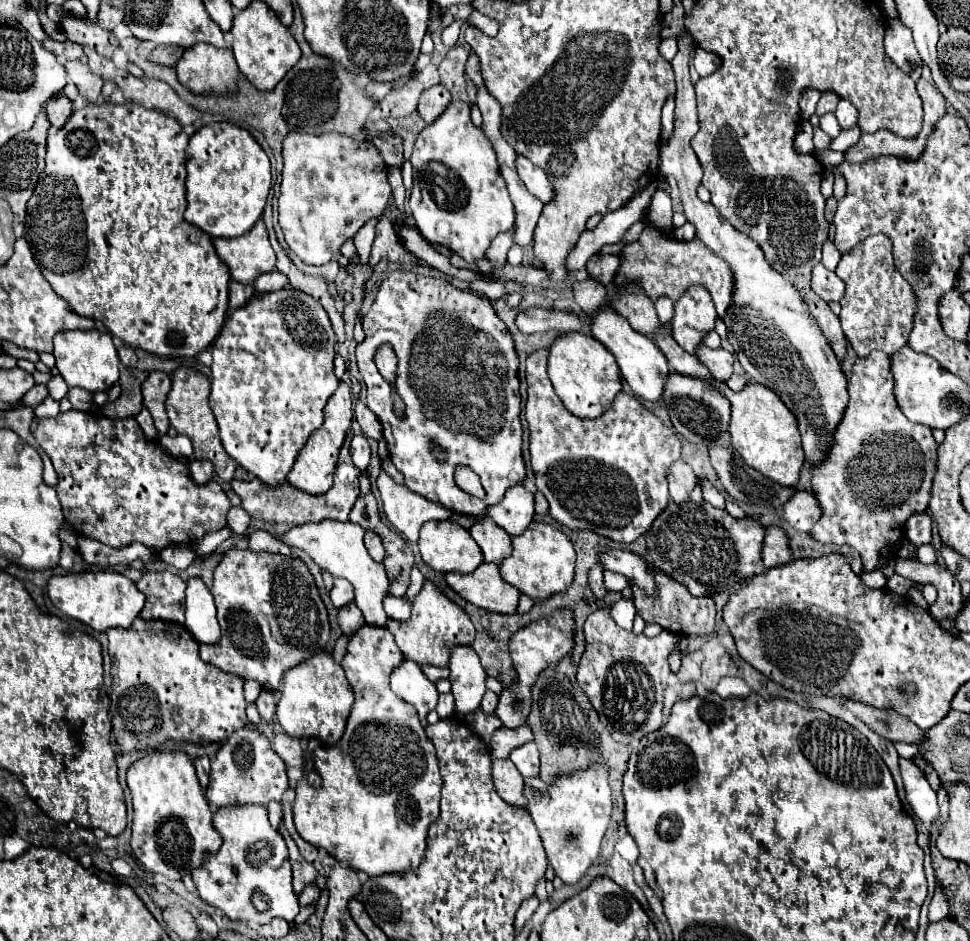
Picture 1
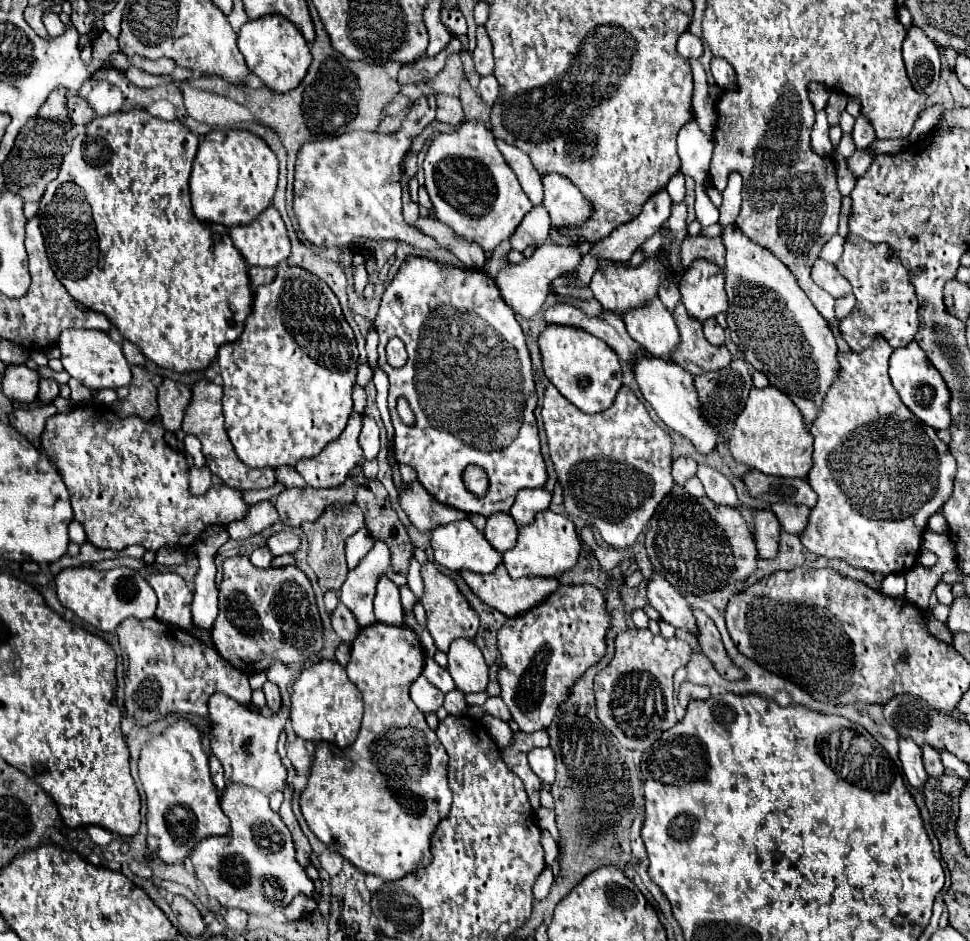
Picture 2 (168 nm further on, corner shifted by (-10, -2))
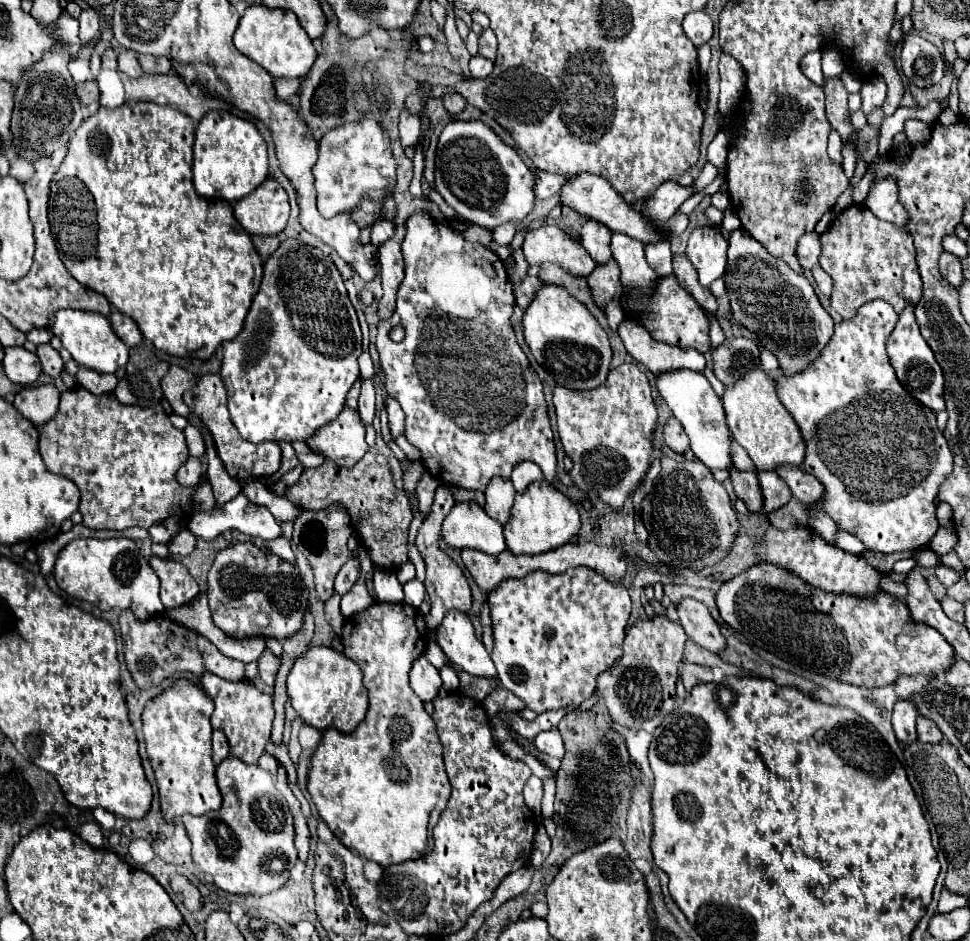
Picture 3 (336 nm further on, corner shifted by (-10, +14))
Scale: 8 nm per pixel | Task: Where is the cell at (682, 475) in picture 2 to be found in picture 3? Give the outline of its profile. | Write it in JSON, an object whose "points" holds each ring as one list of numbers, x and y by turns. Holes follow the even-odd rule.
{"points":[[670,418,668,424,664,426,664,440,674,452,680,452,680,454,684,454,690,448,690,440,688,440,684,428,674,418]]}

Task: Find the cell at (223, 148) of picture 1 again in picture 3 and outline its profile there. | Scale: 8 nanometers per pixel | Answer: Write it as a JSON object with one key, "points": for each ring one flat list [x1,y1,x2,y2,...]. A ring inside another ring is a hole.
{"points":[[208,112,198,128,193,147,193,184,202,198,238,202,268,178,268,146,258,128,230,112]]}

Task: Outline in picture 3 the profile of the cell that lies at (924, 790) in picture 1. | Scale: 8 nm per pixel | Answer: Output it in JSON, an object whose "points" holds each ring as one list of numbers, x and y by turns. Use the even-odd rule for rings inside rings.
{"points":[[906,700,896,702,892,714,892,728,902,744,916,742,916,712,914,708,910,708,910,704,906,704]]}

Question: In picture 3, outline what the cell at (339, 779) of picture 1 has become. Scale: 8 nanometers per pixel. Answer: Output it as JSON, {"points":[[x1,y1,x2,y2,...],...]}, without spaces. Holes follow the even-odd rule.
{"points":[[376,602,370,608,346,618,342,628,342,644,344,654,356,662,364,674,370,706,366,718,354,732,342,734,334,728,322,732,320,746,312,756,306,788,318,808,320,818,346,848,380,866,392,866,418,858,428,850,430,814,432,810,444,810,450,798,450,782,444,770,442,744,436,732,436,724,426,714,422,700,414,696,414,690,408,684,410,664,426,650,428,628,418,608,404,602]]}

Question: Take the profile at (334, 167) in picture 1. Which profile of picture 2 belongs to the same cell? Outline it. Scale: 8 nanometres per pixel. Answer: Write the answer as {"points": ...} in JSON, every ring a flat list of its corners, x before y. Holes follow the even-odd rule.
{"points":[[420,96,408,110,402,126,394,134,346,132,302,146,294,176,294,214,306,240,318,248,364,246,372,240,402,240,420,254,432,256,440,246,436,240,408,226,402,218,402,158,414,136,418,136,436,116,436,96]]}

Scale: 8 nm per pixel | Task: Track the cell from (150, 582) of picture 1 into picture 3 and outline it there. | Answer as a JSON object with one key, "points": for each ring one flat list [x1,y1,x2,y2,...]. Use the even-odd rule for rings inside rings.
{"points":[[152,556,150,566,160,578,160,600,166,610,184,606,196,598,198,584,180,562]]}

